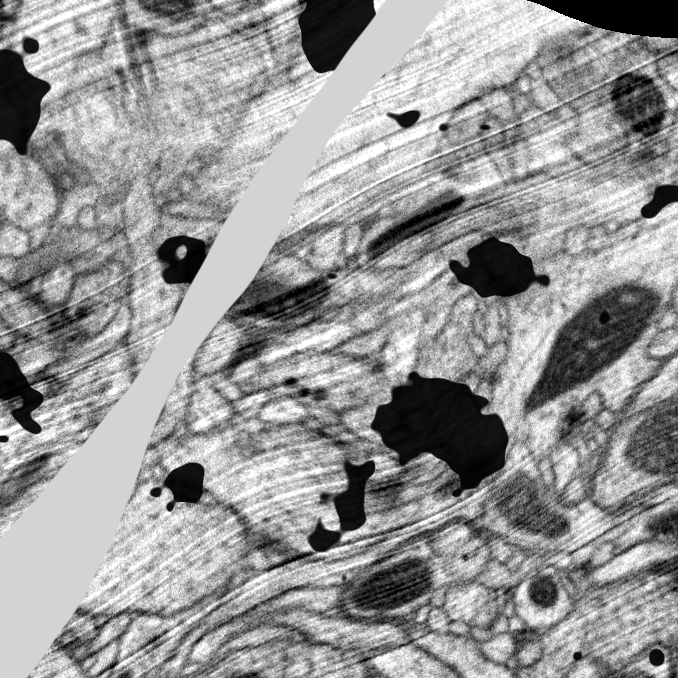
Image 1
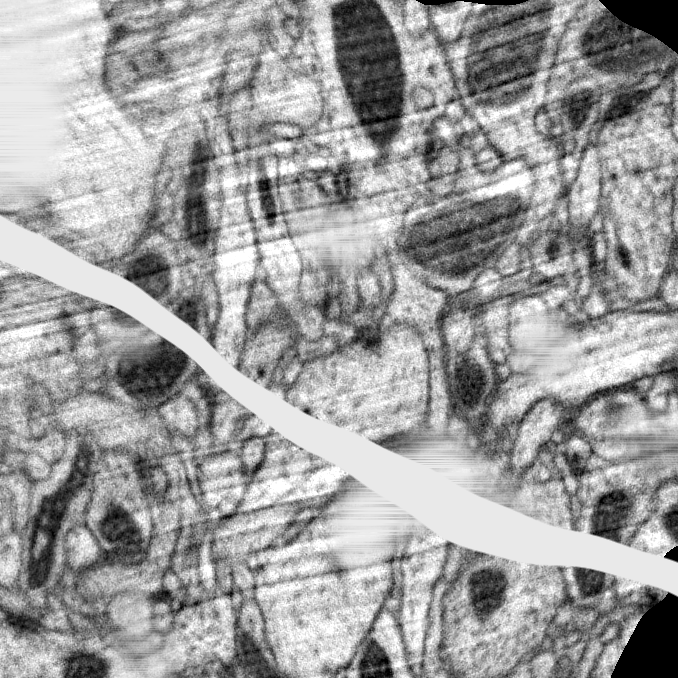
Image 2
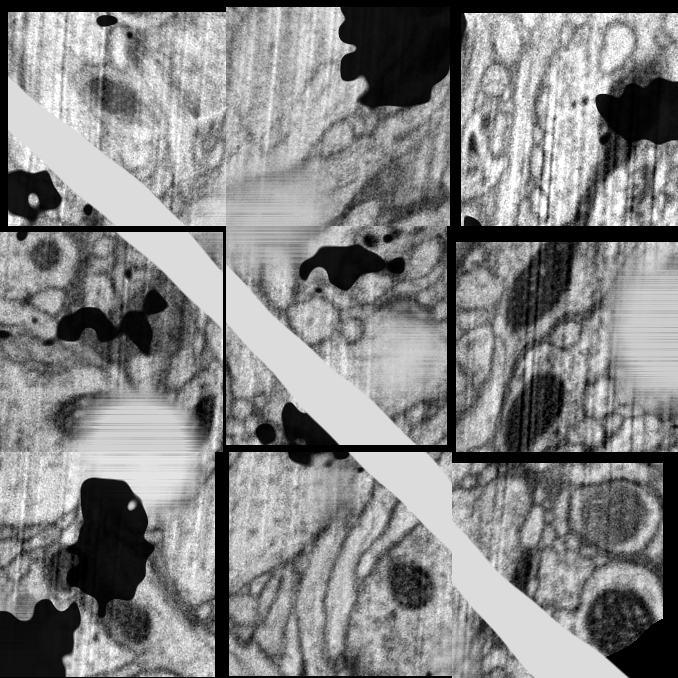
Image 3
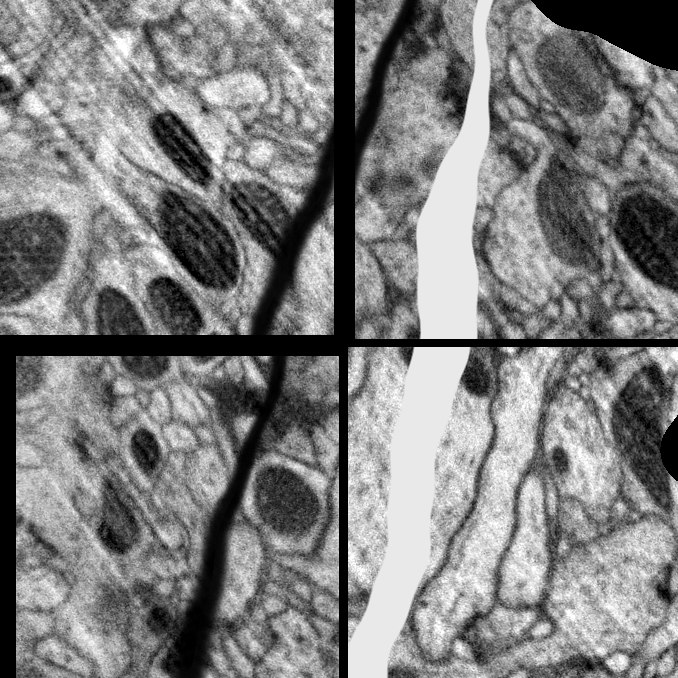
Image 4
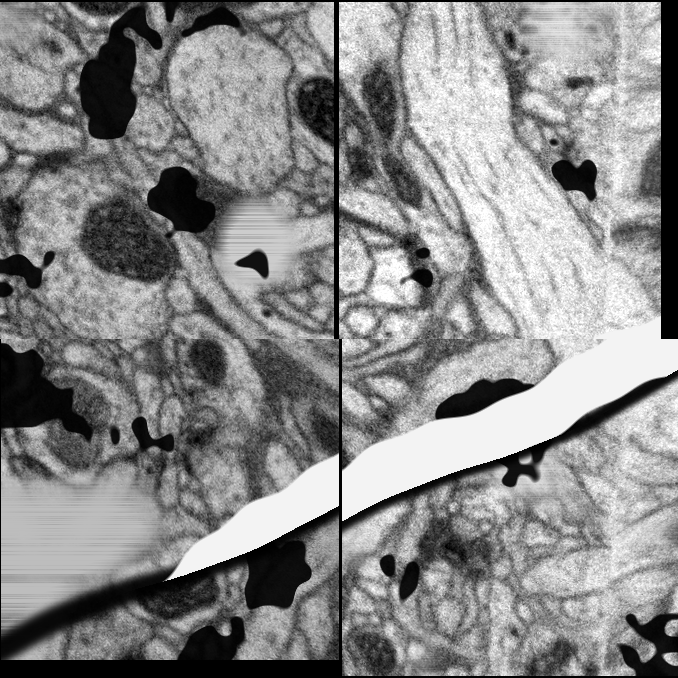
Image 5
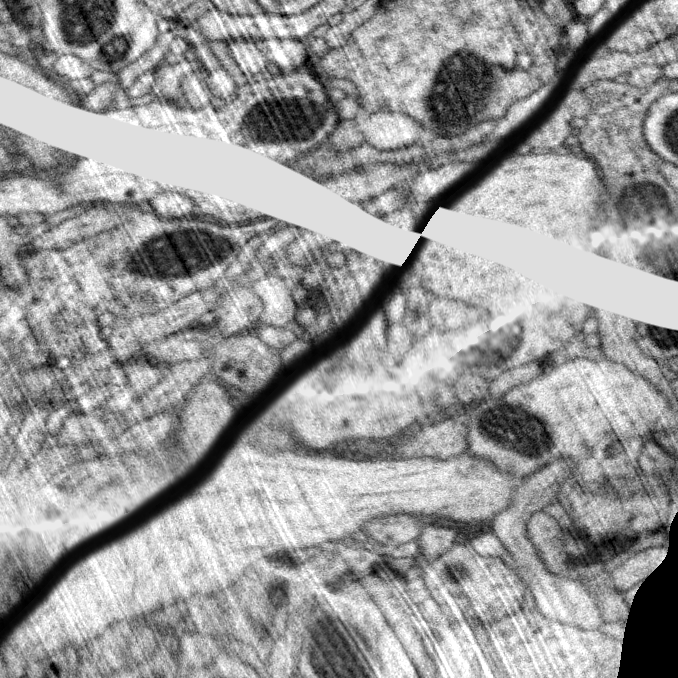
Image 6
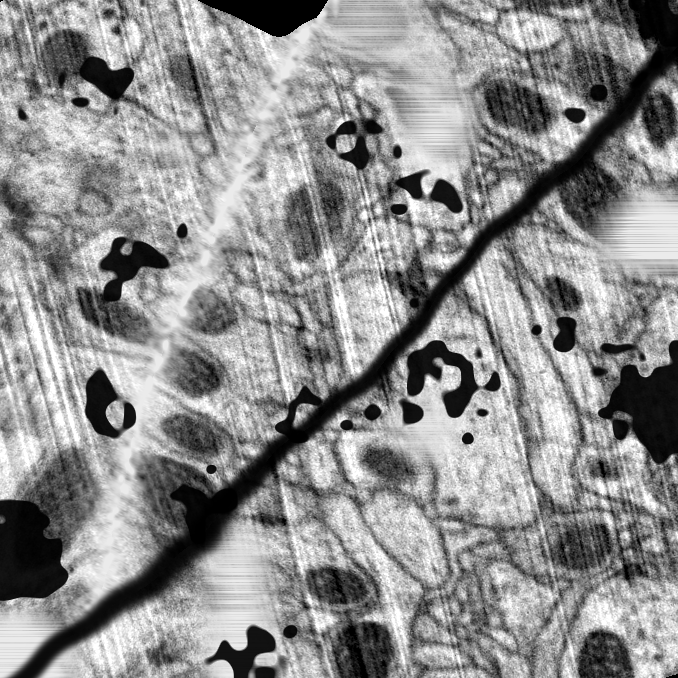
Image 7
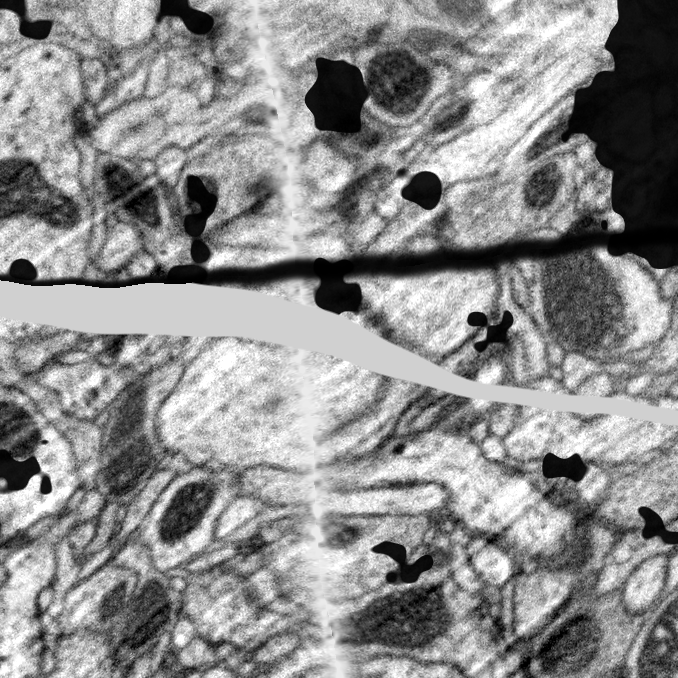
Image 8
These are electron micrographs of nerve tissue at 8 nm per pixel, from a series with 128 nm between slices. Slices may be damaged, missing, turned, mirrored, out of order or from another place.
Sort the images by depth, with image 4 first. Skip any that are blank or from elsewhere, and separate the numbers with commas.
4, 7, 8, 2, 1, 3, 6, 5

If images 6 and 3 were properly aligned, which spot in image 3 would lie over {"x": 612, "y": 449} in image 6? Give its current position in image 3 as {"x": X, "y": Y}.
{"x": 24, "y": 448}

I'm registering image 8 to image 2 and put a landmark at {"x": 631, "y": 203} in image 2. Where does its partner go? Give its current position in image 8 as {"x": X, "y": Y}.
{"x": 675, "y": 468}

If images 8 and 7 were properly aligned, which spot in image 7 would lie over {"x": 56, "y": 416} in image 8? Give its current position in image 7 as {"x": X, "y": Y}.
{"x": 567, "y": 627}

